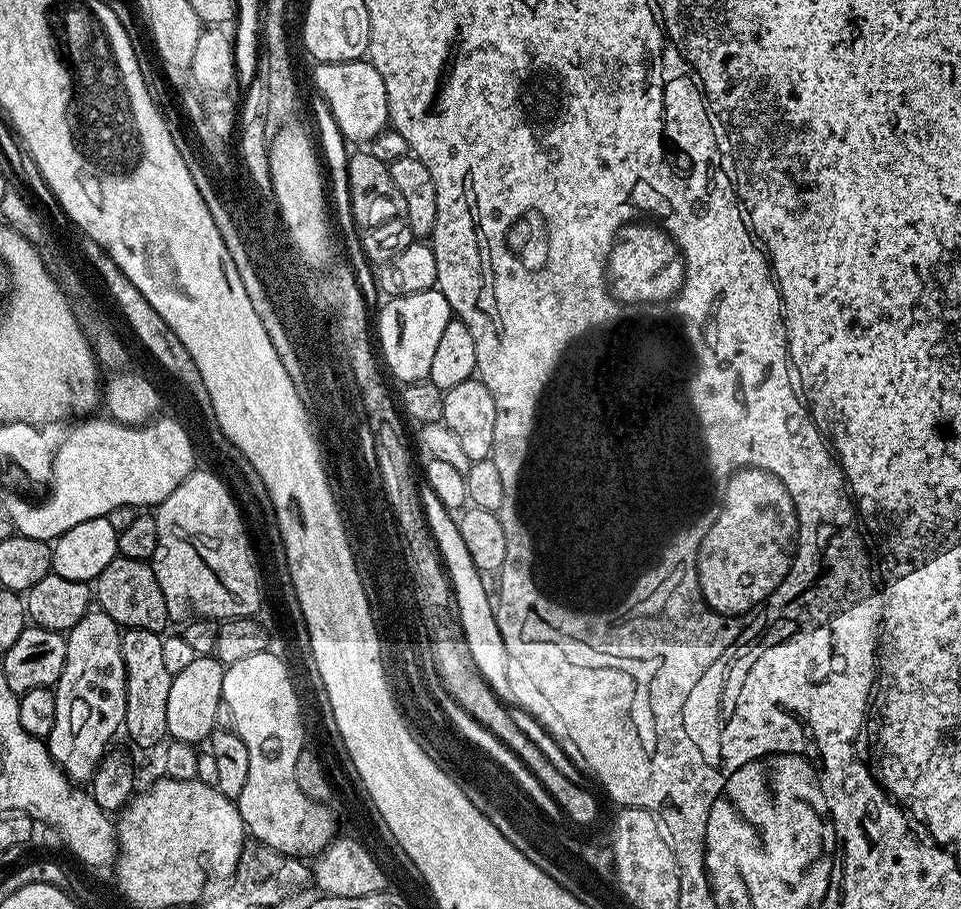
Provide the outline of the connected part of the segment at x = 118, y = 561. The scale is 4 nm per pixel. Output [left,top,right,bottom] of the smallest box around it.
[94,554,170,633]

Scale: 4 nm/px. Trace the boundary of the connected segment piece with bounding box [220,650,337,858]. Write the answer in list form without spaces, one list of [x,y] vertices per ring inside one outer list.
[[[269,650],[229,664],[225,667],[222,678],[220,699],[226,709],[226,716],[228,712],[232,719],[230,727],[239,734],[242,742],[246,742],[246,750],[250,754],[250,774],[246,774],[246,786],[242,786],[238,807],[247,835],[255,843],[264,844],[289,858],[312,858],[337,835],[336,820],[327,803],[306,798],[306,794],[298,790],[294,766],[298,762],[298,754],[306,748],[304,720],[300,717],[300,696],[292,685],[287,662],[282,657],[275,656],[274,652]]]

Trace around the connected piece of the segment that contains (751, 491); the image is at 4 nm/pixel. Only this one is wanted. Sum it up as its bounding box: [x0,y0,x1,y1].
[696,467,800,616]

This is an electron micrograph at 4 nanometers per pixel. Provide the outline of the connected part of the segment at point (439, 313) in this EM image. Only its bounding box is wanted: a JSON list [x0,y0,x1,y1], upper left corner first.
[374,288,454,385]

